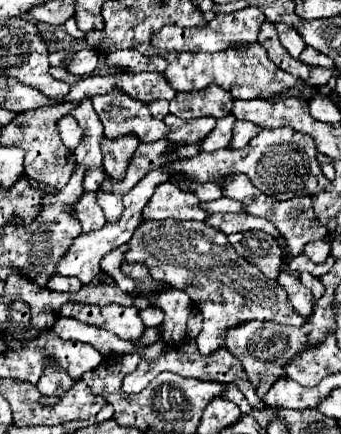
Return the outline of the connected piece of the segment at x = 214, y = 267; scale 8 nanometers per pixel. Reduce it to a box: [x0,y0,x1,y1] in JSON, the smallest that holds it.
[123,221,305,355]

